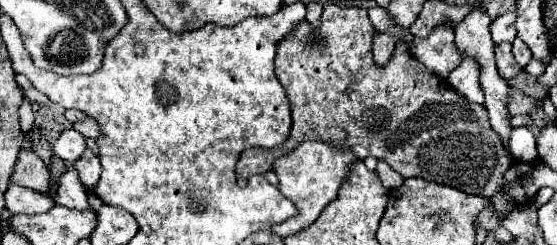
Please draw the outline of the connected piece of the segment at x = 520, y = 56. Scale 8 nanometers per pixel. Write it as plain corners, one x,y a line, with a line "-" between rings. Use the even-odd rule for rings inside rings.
519,37
513,41
513,55
515,55
515,61
521,67
525,67
531,61
531,51
529,51
529,47

